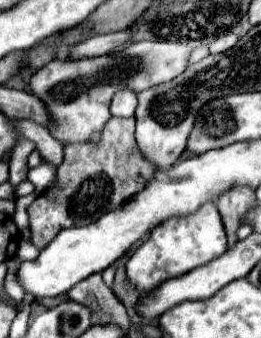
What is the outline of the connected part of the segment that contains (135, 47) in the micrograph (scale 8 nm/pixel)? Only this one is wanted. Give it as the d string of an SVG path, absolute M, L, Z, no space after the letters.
M131 42L109 56L79 62L53 60L31 76L31 90L47 104L53 118L53 126L49 130L57 140L63 144L87 142L91 132L103 130L105 122L111 118L109 104L119 88L141 92L167 82L185 70L189 54L191 48L183 42Z

